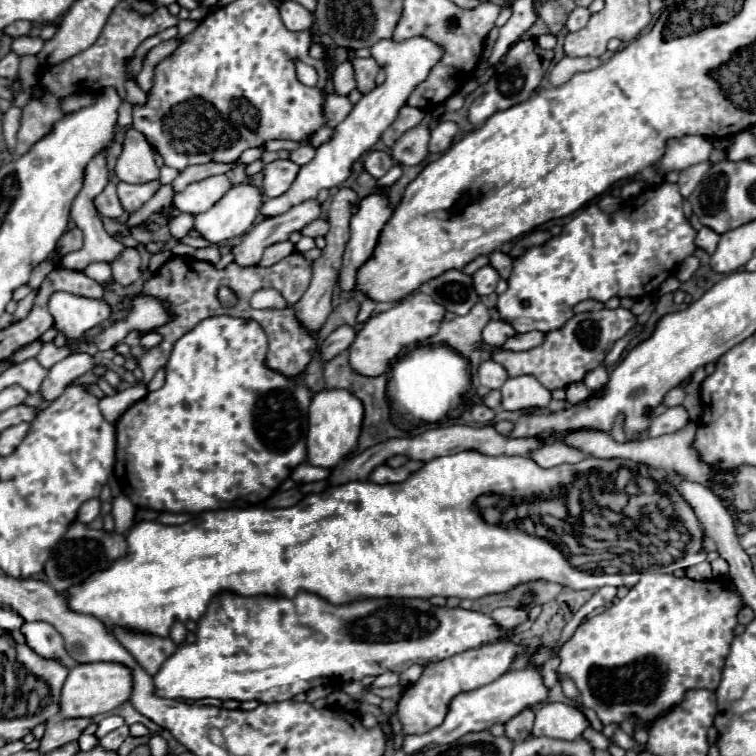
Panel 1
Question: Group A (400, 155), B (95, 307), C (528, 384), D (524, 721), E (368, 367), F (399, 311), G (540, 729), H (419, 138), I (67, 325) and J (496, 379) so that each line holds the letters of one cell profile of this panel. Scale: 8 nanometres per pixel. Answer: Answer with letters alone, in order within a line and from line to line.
A H
B I
C
D
E F
G
J

